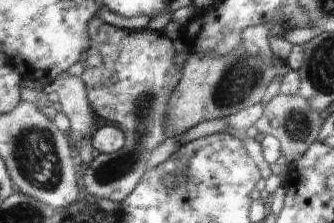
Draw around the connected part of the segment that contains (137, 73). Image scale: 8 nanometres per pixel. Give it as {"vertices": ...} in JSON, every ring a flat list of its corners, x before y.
{"vertices":[[100,17,91,20,89,27,91,50,82,61,84,72,81,80,87,89,88,101,96,116,107,119,110,124,122,125,125,144,113,154,95,153,91,165,84,166,83,185,96,199,122,202,132,194,143,176,148,173,147,165,154,149,158,149,169,137,169,107,172,91,176,91,182,78,182,70,176,63,176,49,172,41,160,33,142,29,118,29]]}

